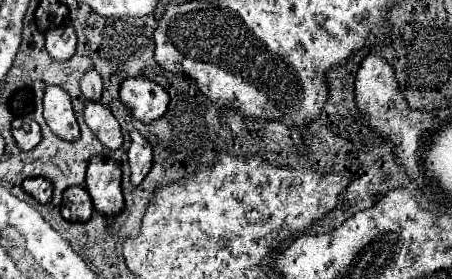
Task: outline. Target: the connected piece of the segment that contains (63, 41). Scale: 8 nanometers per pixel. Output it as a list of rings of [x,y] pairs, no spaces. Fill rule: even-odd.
[[[67,25],[67,27],[47,31],[45,47],[47,47],[47,53],[55,61],[67,61],[75,53],[75,47],[77,47],[77,35],[75,35],[73,27]]]

